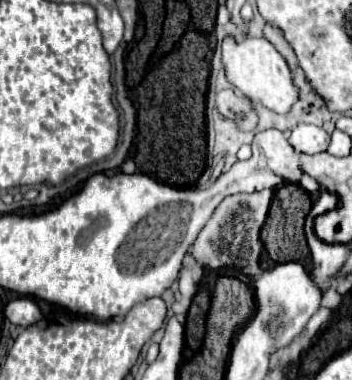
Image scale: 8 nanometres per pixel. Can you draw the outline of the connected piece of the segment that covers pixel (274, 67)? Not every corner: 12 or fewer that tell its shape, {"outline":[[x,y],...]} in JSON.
{"outline":[[265,38],[223,40],[229,84],[281,114],[297,100],[287,62]]}

